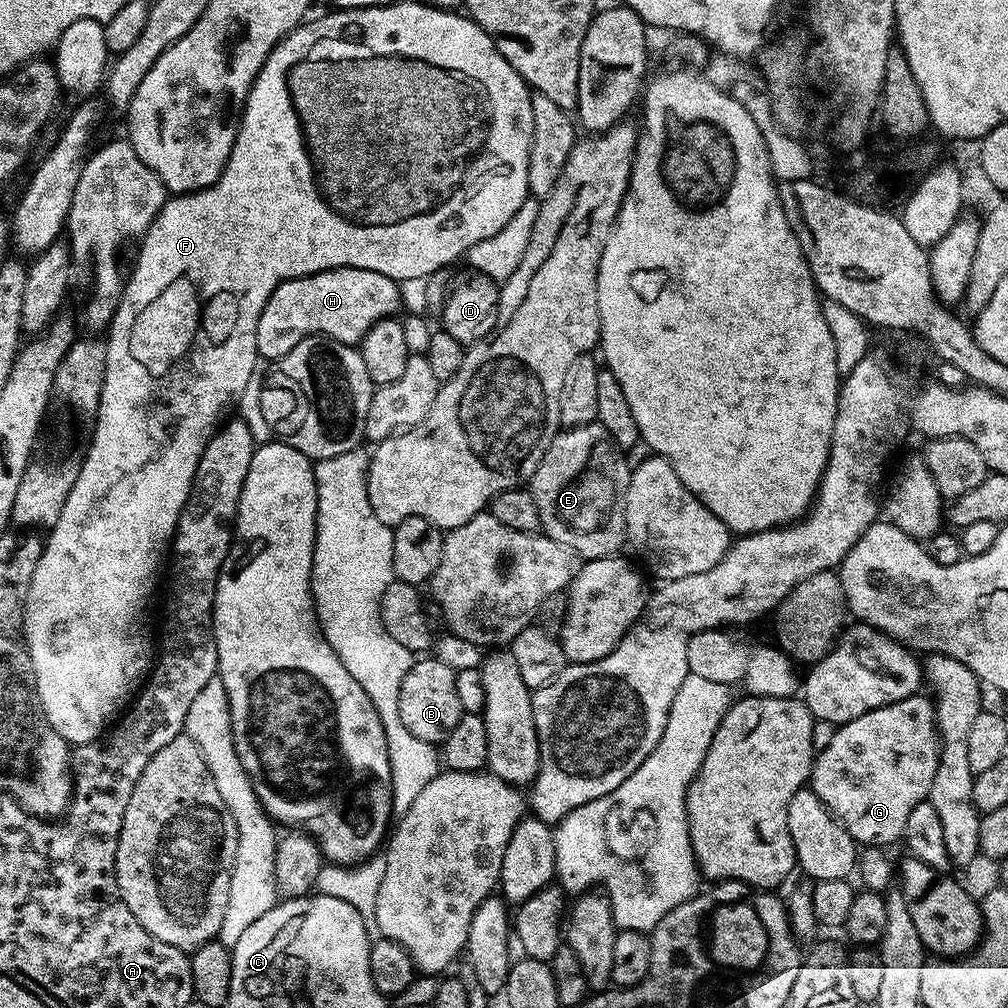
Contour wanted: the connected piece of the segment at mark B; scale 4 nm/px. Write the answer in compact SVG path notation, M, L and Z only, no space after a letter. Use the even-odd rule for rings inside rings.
M420 658L410 666L406 678L402 678L402 690L398 690L398 718L402 718L402 726L406 726L414 738L440 746L450 730L458 726L458 718L462 713L458 702L456 674L450 670L450 666L435 658Z

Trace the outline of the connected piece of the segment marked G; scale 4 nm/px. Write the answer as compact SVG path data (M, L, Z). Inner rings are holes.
M917 694L839 725L829 745L815 753L810 787L857 845L889 846L903 837L910 810L927 801L934 782L934 770L938 770L940 765L940 746L935 703L927 695Z

